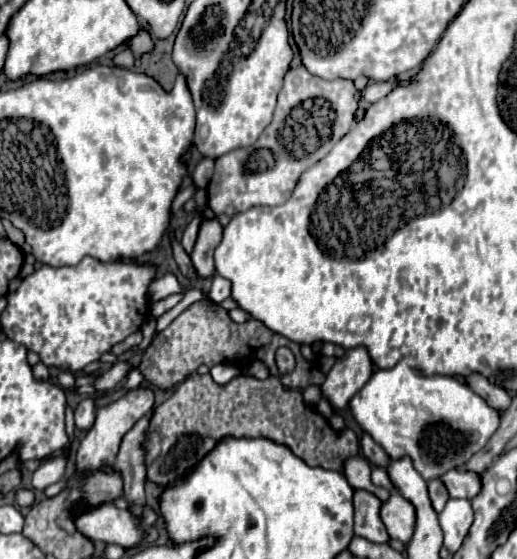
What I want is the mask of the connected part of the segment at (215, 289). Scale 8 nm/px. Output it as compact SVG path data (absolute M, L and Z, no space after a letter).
M215 275L213 277L213 283L211 283L211 289L209 289L209 297L211 301L223 301L231 295L231 283L221 277L221 275Z

